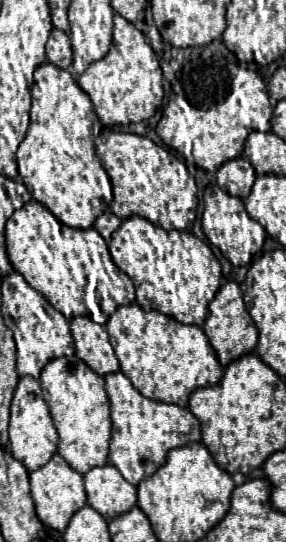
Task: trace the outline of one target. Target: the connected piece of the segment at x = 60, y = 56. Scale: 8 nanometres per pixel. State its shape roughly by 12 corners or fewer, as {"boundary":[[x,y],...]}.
{"boundary":[[53,29],[47,41],[47,61],[61,69],[73,63],[67,33]]}

